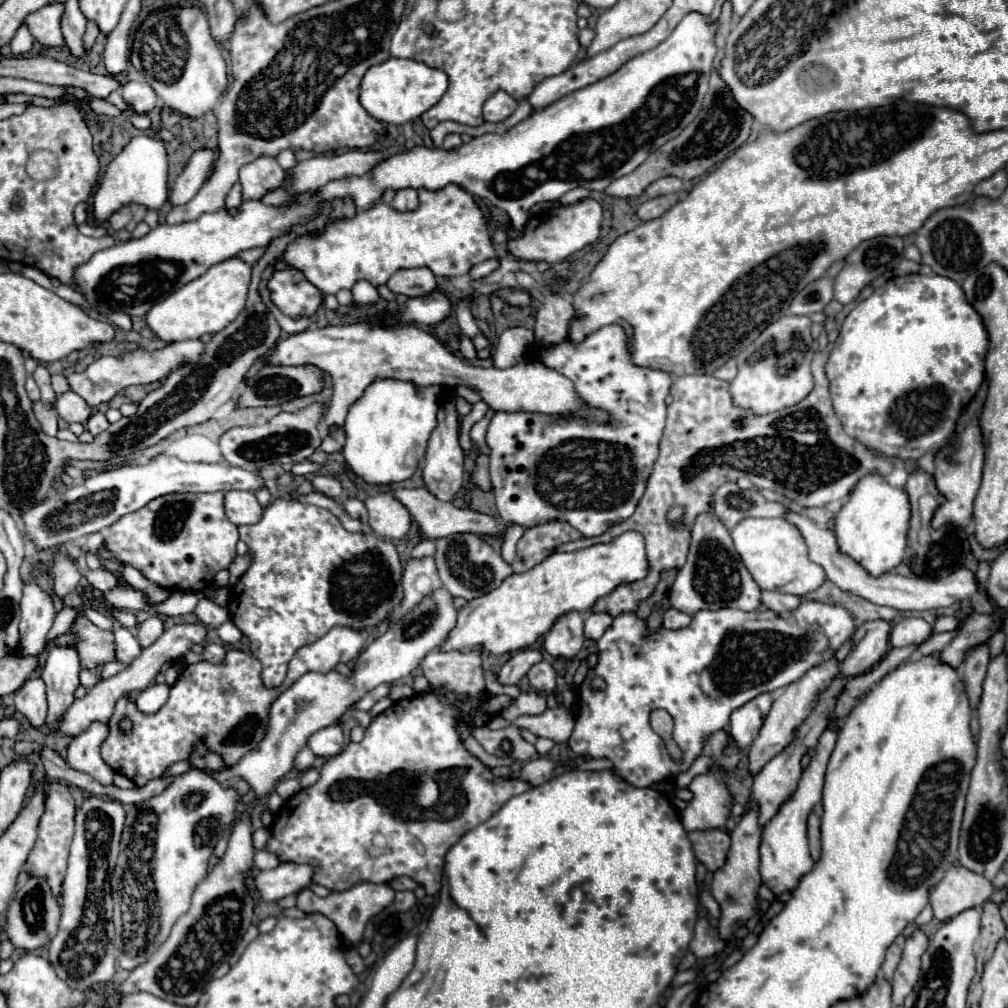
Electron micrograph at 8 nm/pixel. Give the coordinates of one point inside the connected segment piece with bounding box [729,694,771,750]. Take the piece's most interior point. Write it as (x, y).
(745, 722)

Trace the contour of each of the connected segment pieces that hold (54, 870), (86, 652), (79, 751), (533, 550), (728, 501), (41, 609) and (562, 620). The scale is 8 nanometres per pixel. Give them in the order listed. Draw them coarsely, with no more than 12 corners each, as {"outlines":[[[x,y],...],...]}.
{"outlines":[[[43,784],[47,804],[23,870],[59,898],[73,838],[75,800]],[[85,616],[55,644],[73,644],[81,660],[115,660],[113,632]],[[95,722],[69,744],[67,764],[113,784],[115,772],[101,760],[107,724]],[[559,520],[527,528],[511,568],[523,574],[581,532]],[[727,482],[713,514],[731,530],[749,516],[781,516],[783,504]],[[39,584],[23,588],[19,648],[39,656],[55,620],[53,598]],[[583,614],[555,620],[543,646],[553,658],[581,652]]]}

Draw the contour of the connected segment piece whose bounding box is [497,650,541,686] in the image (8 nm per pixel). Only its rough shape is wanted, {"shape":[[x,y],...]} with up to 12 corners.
{"shape":[[537,650],[517,652],[499,672],[499,684],[519,684],[541,660]]}

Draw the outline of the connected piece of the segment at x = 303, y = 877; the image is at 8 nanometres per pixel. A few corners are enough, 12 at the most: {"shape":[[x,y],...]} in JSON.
{"shape":[[279,864],[255,876],[261,900],[275,902],[311,884],[307,864]]}

